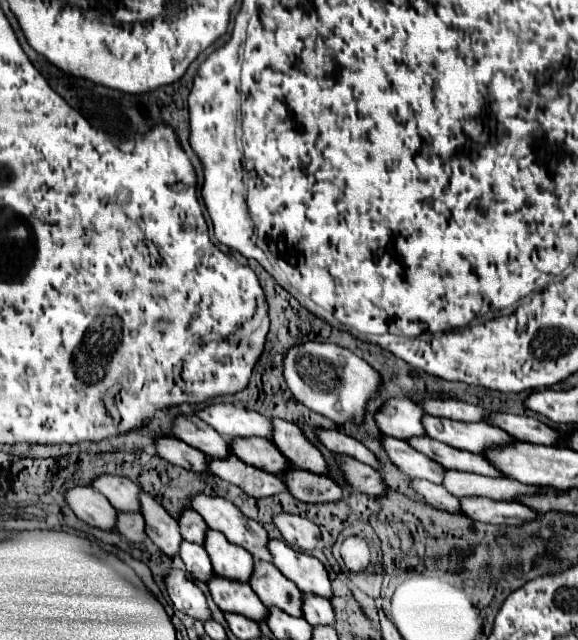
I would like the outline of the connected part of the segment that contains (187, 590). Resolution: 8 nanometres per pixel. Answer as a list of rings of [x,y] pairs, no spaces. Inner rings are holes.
[[[182,570],[166,572],[164,580],[166,580],[168,596],[174,602],[176,610],[180,610],[200,622],[212,620],[204,592],[192,580],[188,580],[188,576]]]

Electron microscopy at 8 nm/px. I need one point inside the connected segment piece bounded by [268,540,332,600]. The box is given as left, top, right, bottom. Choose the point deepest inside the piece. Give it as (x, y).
(308, 572)

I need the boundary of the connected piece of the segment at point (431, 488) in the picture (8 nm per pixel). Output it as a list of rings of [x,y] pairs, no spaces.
[[[414,480],[412,482],[414,490],[418,494],[422,494],[426,498],[428,504],[432,504],[434,508],[438,510],[446,510],[446,512],[458,512],[462,514],[462,508],[460,508],[460,498],[450,494],[444,486],[436,486],[432,482],[426,482],[426,480]]]

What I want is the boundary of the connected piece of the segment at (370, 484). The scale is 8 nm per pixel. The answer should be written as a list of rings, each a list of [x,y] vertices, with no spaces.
[[[340,458],[344,472],[346,472],[346,480],[352,484],[352,488],[356,492],[364,492],[368,496],[374,498],[382,498],[382,494],[388,494],[388,484],[384,482],[382,474],[354,458]]]

